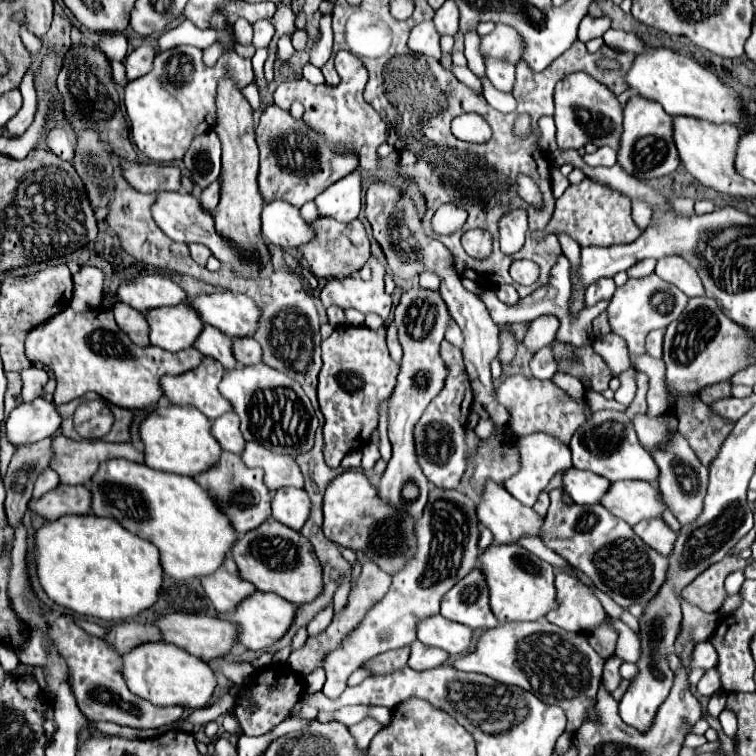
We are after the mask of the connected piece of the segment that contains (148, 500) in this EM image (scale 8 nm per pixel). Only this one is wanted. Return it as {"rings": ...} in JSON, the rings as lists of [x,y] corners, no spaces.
{"rings":[[[109,459],[99,465],[87,489],[93,497],[91,511],[95,515],[111,517],[127,531],[157,545],[161,567],[169,577],[187,579],[213,573],[237,539],[227,517],[193,477],[155,471],[145,463],[127,459]]]}

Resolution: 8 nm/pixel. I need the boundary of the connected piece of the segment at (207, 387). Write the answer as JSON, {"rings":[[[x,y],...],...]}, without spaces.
{"rings":[[[205,357],[195,369],[181,375],[163,375],[159,383],[163,395],[173,405],[193,405],[207,419],[215,421],[223,413],[231,411],[231,403],[221,397],[217,389],[223,373],[225,369],[219,365],[219,361]]]}

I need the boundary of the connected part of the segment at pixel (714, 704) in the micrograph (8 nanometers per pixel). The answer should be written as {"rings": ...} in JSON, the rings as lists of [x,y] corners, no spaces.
{"rings":[[[719,689],[719,691],[711,697],[711,701],[709,701],[709,705],[707,705],[707,713],[717,719],[719,713],[725,709],[725,699],[727,699],[727,693],[723,693],[723,689]]]}

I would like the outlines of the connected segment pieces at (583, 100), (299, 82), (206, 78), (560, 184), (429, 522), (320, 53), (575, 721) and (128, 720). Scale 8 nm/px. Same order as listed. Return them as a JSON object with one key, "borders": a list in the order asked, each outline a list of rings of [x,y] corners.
{"borders":[[[[575,71],[563,77],[563,81],[557,81],[555,85],[555,125],[557,125],[557,145],[567,149],[579,149],[587,141],[595,143],[597,147],[609,145],[613,149],[619,147],[621,137],[621,105],[617,103],[617,97],[599,81],[589,77],[583,71]]],[[[339,51],[337,53],[337,73],[341,77],[341,83],[337,87],[331,87],[327,83],[313,85],[305,77],[283,81],[275,89],[275,105],[289,109],[291,101],[299,99],[305,107],[303,119],[309,125],[313,125],[313,129],[323,133],[329,145],[337,153],[357,151],[359,167],[367,173],[377,173],[381,167],[381,157],[377,155],[377,149],[387,141],[387,125],[381,119],[381,115],[375,109],[371,109],[371,105],[363,99],[363,89],[367,83],[367,69],[349,51]]],[[[181,45],[155,55],[153,69],[125,85],[125,107],[131,123],[131,137],[137,149],[155,163],[171,163],[183,159],[191,137],[213,127],[215,115],[215,87],[219,77],[231,75],[241,85],[253,81],[251,59],[235,51],[219,59],[219,65],[207,67],[201,61],[197,47]]],[[[555,169],[555,173],[553,173],[553,197],[555,197],[555,199],[561,197],[567,187],[569,187],[567,177],[563,177],[563,175],[559,173],[559,169]]],[[[431,489],[427,509],[423,511],[423,517],[415,523],[415,537],[417,551],[405,563],[403,569],[393,573],[393,583],[387,595],[365,613],[363,621],[341,641],[339,647],[325,653],[323,669],[327,673],[327,681],[323,693],[329,699],[339,699],[339,695],[347,689],[349,675],[361,669],[371,657],[411,645],[411,641],[417,639],[417,621],[427,615],[439,613],[441,597],[477,567],[479,531],[475,517],[475,501],[455,489]]],[[[323,15],[319,21],[319,41],[309,47],[309,63],[315,67],[323,67],[327,59],[331,57],[331,45],[333,45],[333,31],[331,31],[331,15]]],[[[547,619],[511,621],[487,629],[479,637],[475,651],[453,661],[455,669],[483,673],[505,685],[517,685],[525,691],[533,691],[535,697],[539,697],[547,705],[559,705],[569,719],[569,735],[573,735],[581,727],[587,705],[595,705],[603,665],[605,659],[589,645],[583,633],[569,633],[549,623]]],[[[71,615],[57,617],[47,631],[47,639],[59,651],[59,657],[65,659],[69,667],[69,685],[77,699],[77,707],[89,721],[111,721],[117,725],[129,725],[135,729],[149,729],[169,725],[179,721],[183,715],[183,707],[155,707],[149,701],[135,697],[121,675],[121,655],[115,653],[105,641],[93,637],[79,629]]]]}

